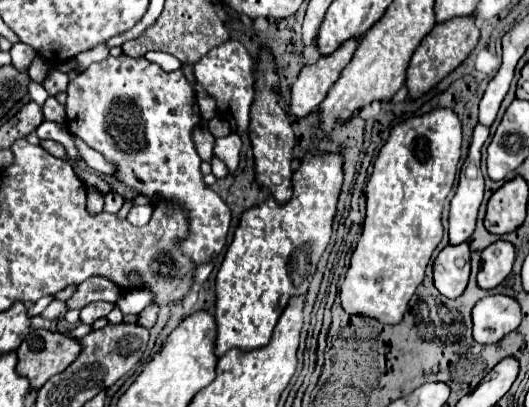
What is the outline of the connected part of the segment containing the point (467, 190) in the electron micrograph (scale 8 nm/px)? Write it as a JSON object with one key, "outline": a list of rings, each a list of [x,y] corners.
{"outline":[[[461,176],[449,210],[449,244],[461,244],[469,240],[469,236],[475,230],[481,200],[483,200],[483,176],[477,176],[473,180]]]}

